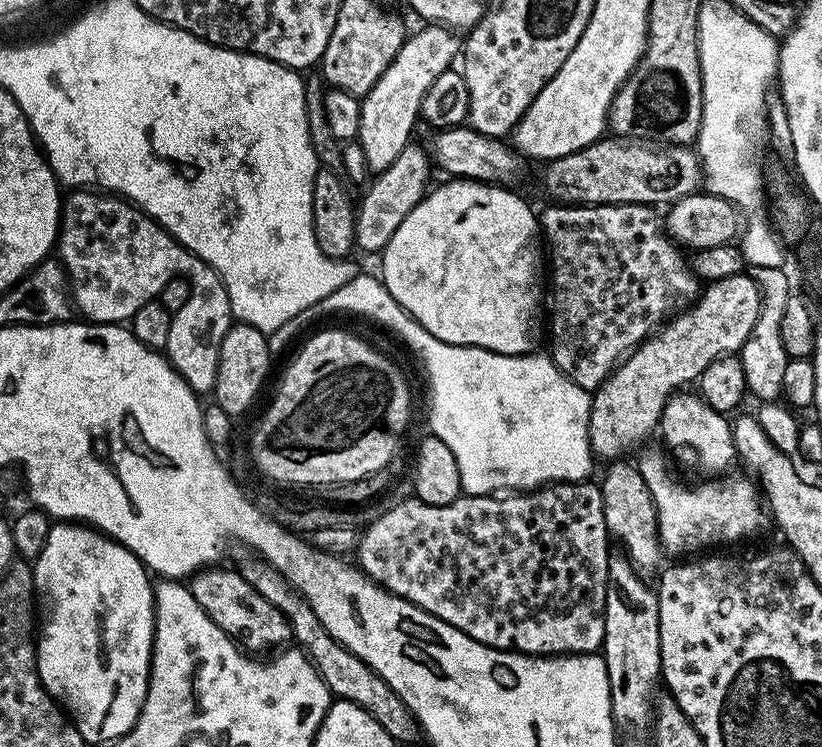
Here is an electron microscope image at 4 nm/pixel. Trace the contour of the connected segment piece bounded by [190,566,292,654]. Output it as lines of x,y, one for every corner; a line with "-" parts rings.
212,566
207,570
201,570
191,577
190,587
192,597
206,610
206,614
219,626
222,631
235,640
241,649
252,654
260,654
263,648
276,648
280,650
285,647
284,643
292,640
292,631
286,622
286,618
277,608
270,606
246,578
242,578
239,571
221,566

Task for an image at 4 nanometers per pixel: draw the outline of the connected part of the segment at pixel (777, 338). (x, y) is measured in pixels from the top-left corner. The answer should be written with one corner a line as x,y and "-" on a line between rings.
749,267
748,274
760,288
759,318
750,338
740,348
738,357
745,374
747,391
761,401
777,401
783,393
785,370
790,357
786,354
781,338
783,311
792,295
787,271
784,268

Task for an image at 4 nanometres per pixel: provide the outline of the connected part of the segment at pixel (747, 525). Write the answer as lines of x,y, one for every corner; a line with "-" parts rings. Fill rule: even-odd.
652,448
649,452
643,452
639,453
638,467
654,498
660,545
667,555
669,552
672,558
680,558
685,554
700,554
705,551
704,544
712,544
715,540
732,544
735,540
754,535
763,526
765,513
762,511
762,500
757,485
751,479
748,481
744,476
728,474
711,482
696,482
693,488
687,488
672,477
663,451
660,453

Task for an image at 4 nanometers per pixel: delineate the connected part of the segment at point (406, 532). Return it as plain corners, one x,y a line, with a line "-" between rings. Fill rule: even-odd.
557,482
545,484
535,490
520,490
515,494
491,496
462,494
446,506
430,506
421,500
409,498
401,504
394,505
393,508
385,507
380,517
363,529
354,556
358,561
358,567
386,591
409,600
414,606
434,614
442,622
462,630
470,638
486,646
501,648
503,652
522,652
526,656
578,656
599,653
604,647
604,631
606,630
604,611
606,610
610,555
608,544
610,545
610,537
599,487
592,482

